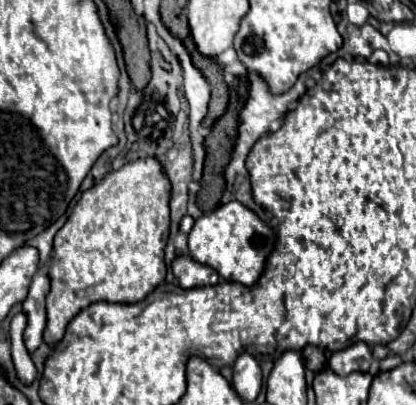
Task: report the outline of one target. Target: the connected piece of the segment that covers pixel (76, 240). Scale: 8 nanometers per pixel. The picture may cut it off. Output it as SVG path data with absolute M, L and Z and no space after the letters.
M142 158L124 164L120 170L110 172L100 184L86 190L72 210L68 222L54 236L54 250L50 258L48 278L50 290L46 296L48 324L44 330L44 342L56 346L68 322L86 306L94 302L134 304L144 300L166 276L164 246L170 232L170 182L162 172L156 158Z

